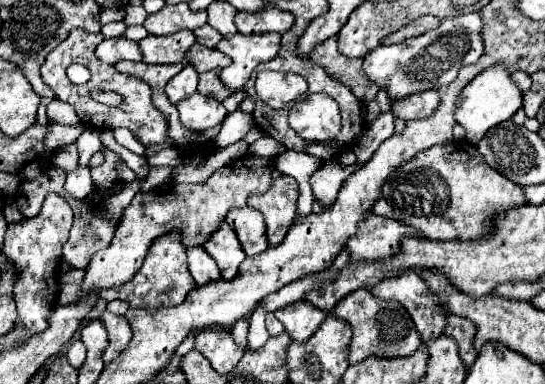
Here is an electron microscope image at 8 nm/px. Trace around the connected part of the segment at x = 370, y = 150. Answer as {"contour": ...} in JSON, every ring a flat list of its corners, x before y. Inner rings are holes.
{"contour":[[386,112,382,116,378,116,366,130,366,134,362,136,362,142,354,148,354,154,358,156,358,164,360,162,368,162,370,156,376,152,376,148,380,146,382,140,390,138,394,134,394,114]]}

